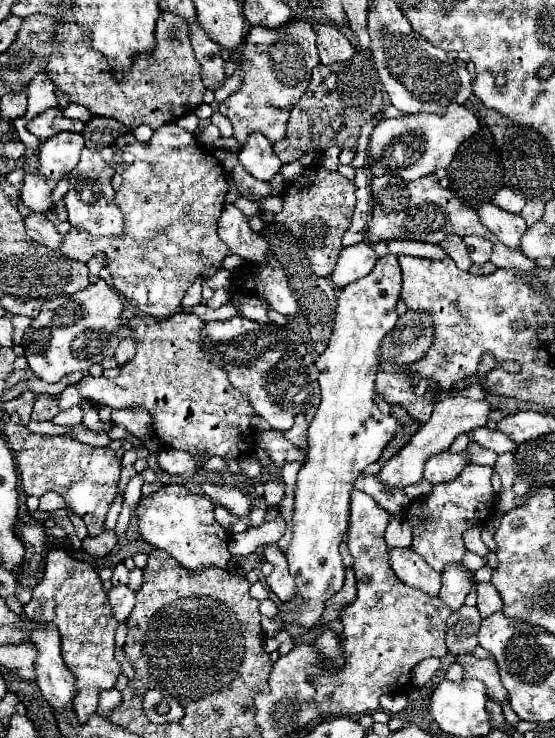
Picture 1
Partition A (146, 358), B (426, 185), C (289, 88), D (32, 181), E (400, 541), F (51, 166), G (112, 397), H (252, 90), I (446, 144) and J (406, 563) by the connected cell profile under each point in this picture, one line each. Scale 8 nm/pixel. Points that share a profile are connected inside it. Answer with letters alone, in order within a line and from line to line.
A G
B
C H
D
E
F
I
J

